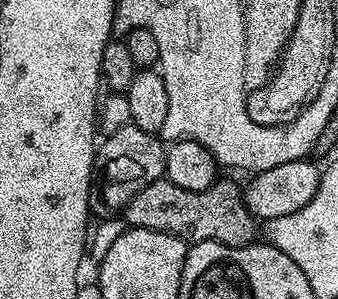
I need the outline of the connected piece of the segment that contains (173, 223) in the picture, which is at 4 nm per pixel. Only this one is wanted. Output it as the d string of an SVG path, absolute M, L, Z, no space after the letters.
M166 177L158 179L145 185L145 189L141 189L141 193L127 203L121 215L127 218L128 228L140 227L153 229L157 233L169 233L188 245L217 241L230 247L244 247L246 243L256 242L257 239L257 220L243 200L241 187L224 177L200 192L181 189Z

